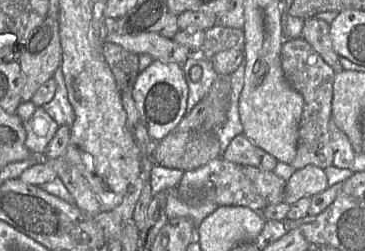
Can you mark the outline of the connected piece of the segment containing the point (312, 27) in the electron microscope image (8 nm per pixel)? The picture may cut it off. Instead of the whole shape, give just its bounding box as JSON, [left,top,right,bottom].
[302,17,344,73]

